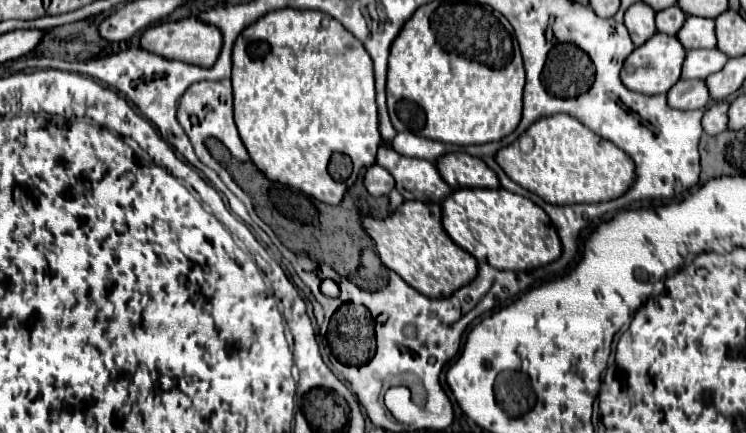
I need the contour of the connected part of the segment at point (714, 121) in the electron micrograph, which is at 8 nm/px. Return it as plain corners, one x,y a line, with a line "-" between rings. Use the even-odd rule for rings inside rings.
715,101
703,115
703,129
705,129
705,133
719,135
721,131
725,131
727,123
729,123
727,111
729,111
729,103
727,101

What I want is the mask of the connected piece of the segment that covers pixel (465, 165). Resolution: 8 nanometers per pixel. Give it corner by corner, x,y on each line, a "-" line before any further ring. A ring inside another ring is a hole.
451,153
437,161
441,177
451,185
451,189
499,189
497,175
481,161
467,153

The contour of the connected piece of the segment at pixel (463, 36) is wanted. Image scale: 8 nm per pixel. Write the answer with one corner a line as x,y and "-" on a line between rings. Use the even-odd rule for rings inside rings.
433,1
433,3
427,3
415,11
411,21
403,25
401,33
397,35
395,43
391,45
389,73
387,73
387,107
389,107
391,123
397,131
409,131
409,133
419,135
419,137
427,137
427,139
441,141
441,143
453,143
453,145
461,145
461,147
501,141
503,137
513,133
521,121
523,85
525,85
525,69
523,69
521,51
519,51
511,23
501,13
497,13
495,9
481,5
481,3
471,3
471,1

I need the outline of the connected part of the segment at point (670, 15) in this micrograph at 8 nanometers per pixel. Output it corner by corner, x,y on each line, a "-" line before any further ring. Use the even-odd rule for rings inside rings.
679,5
667,7
667,9
659,11
657,17
655,17
655,21
657,21
657,31
667,33
667,35
677,35
679,29
683,27
685,19
687,19
687,17
685,17
685,13
681,11

